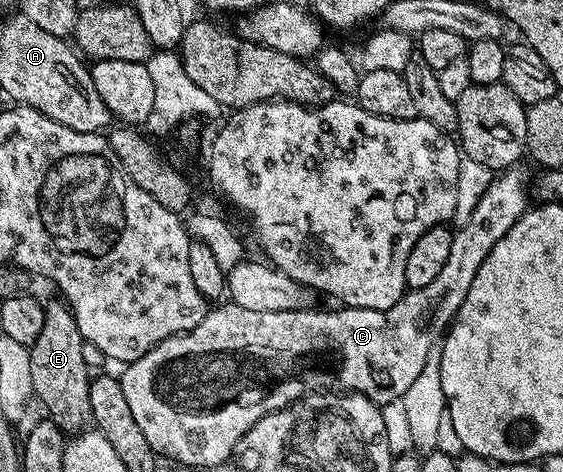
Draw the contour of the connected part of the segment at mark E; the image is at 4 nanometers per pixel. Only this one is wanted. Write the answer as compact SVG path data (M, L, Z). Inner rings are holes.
M48 302L45 306L45 322L37 341L30 345L33 365L33 389L37 403L44 407L46 418L53 420L65 433L78 433L91 423L89 389L92 376L87 375L87 355L77 329L77 321L66 302Z

